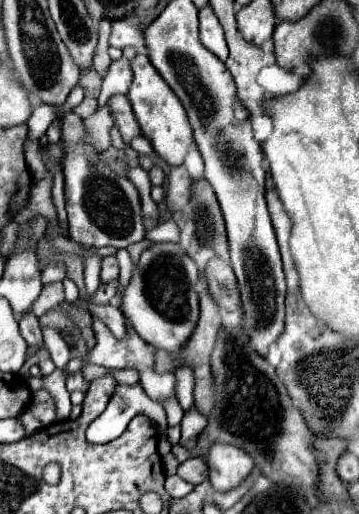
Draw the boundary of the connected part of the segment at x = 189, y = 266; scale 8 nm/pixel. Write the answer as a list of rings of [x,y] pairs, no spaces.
[[[155,243],[151,249],[143,251],[139,259],[139,269],[123,291],[121,301],[125,315],[145,343],[153,345],[155,349],[163,349],[169,355],[181,351],[181,347],[195,331],[199,319],[199,295],[195,291],[197,281],[197,265],[193,259],[187,257],[181,245]]]

